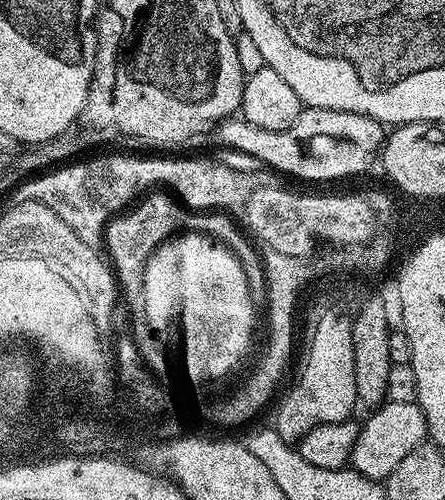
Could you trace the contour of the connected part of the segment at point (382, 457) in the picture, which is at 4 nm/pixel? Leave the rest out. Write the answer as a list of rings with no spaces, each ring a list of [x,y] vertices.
[[[389,400],[374,409],[369,416],[365,424],[363,422],[358,429],[356,443],[350,454],[350,463],[352,469],[358,474],[362,474],[365,478],[369,478],[373,481],[381,482],[389,478],[391,472],[399,466],[400,461],[411,452],[412,448],[417,447],[418,444],[428,437],[428,426],[426,424],[425,413],[415,402],[405,403],[392,402]]]

